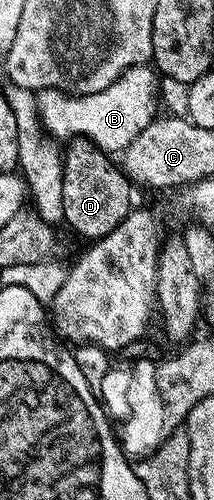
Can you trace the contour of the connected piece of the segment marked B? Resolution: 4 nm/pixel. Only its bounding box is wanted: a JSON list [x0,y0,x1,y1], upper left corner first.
[37,65,159,153]

